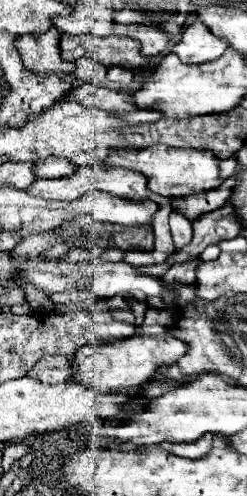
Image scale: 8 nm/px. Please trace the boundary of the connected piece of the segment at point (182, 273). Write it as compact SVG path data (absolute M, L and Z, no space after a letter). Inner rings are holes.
M194 260L194 262L182 262L182 264L174 264L164 276L162 276L162 280L166 280L166 282L162 282L164 284L164 288L166 286L172 286L174 282L176 284L194 284L194 280L196 280L196 266L198 266L198 260Z

